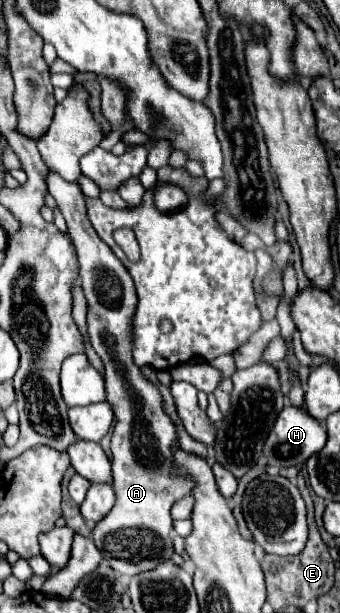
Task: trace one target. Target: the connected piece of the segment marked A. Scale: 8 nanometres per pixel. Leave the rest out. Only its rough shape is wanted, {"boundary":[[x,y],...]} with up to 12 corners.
{"boundary":[[48,174],[80,262],[116,426],[116,504],[92,532],[116,572],[166,562],[196,480],[134,364],[132,276],[76,182]]}

